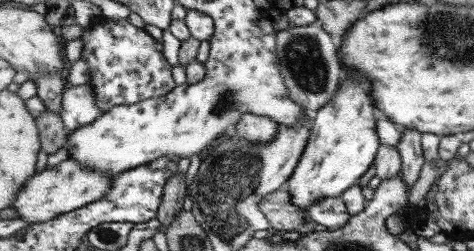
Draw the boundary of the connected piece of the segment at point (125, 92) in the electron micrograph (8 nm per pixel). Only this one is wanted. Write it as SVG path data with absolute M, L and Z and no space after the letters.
M98 17L84 28L80 37L83 39L83 50L79 61L84 61L89 69L90 81L87 85L92 88L102 111L107 112L118 105L134 105L139 101L160 97L174 91L177 86L173 77L173 66L164 57L164 44L156 41L143 28L128 23L128 19L111 20Z

